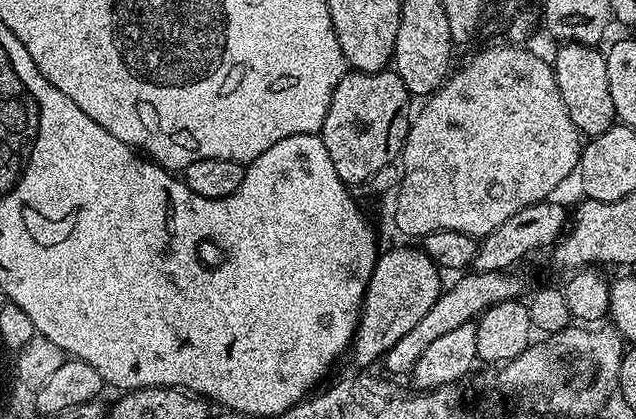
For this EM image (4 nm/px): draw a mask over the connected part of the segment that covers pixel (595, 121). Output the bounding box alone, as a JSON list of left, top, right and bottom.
[551,43,617,138]

